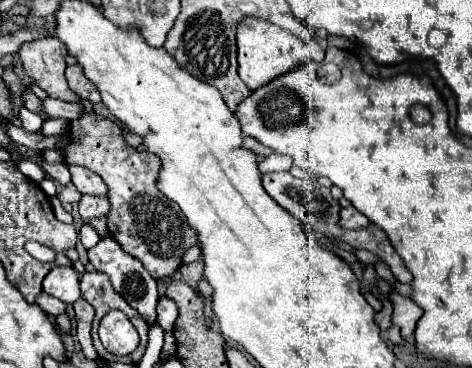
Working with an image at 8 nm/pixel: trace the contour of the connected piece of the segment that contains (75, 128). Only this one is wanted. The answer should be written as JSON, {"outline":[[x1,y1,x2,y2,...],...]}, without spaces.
{"outline":[[86,114,78,120,72,120,70,134,74,140,64,150,64,162,86,166,108,186,110,210,107,229,110,236,126,254,138,258,152,278,158,280,172,276,182,262,182,254,198,240,178,204,168,200,156,188,162,160,156,154,138,152,136,148,128,146,120,126,114,120,98,114]]}

